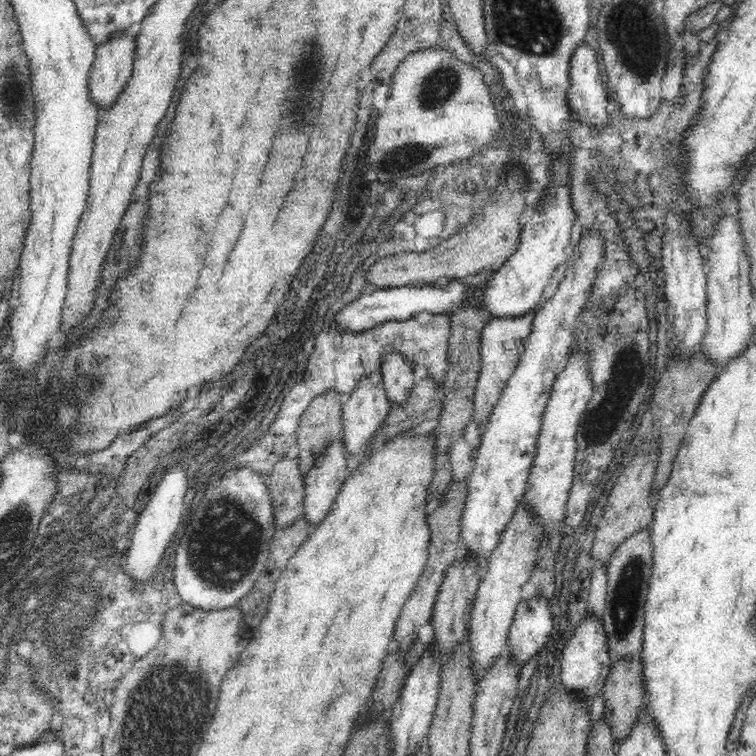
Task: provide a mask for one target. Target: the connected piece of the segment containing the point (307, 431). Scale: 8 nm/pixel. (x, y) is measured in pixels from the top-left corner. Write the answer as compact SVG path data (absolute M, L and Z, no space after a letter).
M328 390L324 394L316 396L301 416L297 432L297 445L299 448L299 469L302 474L307 474L310 468L316 464L316 458L320 456L320 452L340 434L343 434L343 404L340 403L342 397L343 395L336 390Z

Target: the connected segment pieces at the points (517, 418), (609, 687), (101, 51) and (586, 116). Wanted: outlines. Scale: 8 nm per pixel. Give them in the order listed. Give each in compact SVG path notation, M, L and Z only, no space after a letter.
M588 234L580 242L577 239L572 256L566 260L564 279L554 294L534 310L535 317L531 332L525 338L524 350L489 416L490 422L481 437L478 457L467 478L468 494L461 516L460 536L466 543L466 555L470 555L482 568L500 544L502 532L512 520L520 500L523 500L536 454L543 412L557 377L557 368L569 354L576 319L588 298L595 270L600 266L603 256L604 246L600 234Z
M621 657L620 660L613 662L603 686L603 720L608 723L615 742L624 740L628 736L629 729L632 728L633 722L636 721L640 708L645 706L645 692L641 657Z
M125 30L114 32L104 44L96 45L90 82L92 103L100 109L117 102L130 81L137 39Z
M587 39L573 53L570 67L569 102L578 113L578 120L590 127L599 127L609 121L608 102L602 78L602 64L598 52Z

